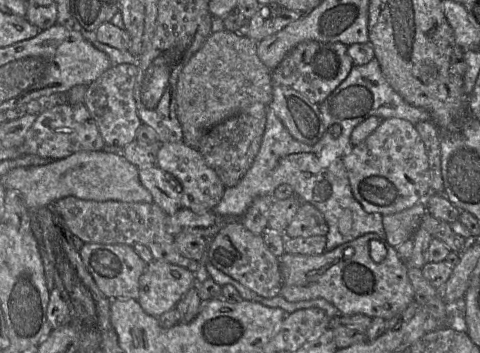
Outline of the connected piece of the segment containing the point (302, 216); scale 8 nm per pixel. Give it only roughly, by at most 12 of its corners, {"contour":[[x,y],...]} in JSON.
{"contour":[[302,202],[285,238],[325,236],[328,225],[312,204]]}

